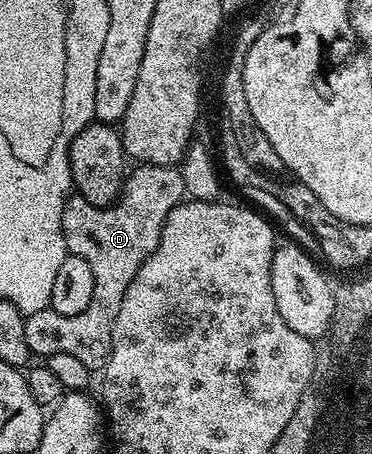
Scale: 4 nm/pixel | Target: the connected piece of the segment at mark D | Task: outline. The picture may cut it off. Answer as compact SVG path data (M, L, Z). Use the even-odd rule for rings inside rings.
M144 165L129 170L128 176L113 205L101 206L88 203L85 197L71 195L66 199L62 212L62 230L66 240L66 251L71 257L85 259L88 267L92 267L92 275L96 275L96 291L92 303L80 315L60 315L53 311L43 311L36 319L27 320L24 327L24 339L28 339L28 347L35 358L45 359L52 355L72 355L80 359L91 371L105 370L112 347L112 327L116 327L116 315L120 315L120 303L124 293L132 283L136 271L156 251L160 243L160 235L164 231L164 223L173 209L182 204L186 197L186 188L181 172L172 165Z

